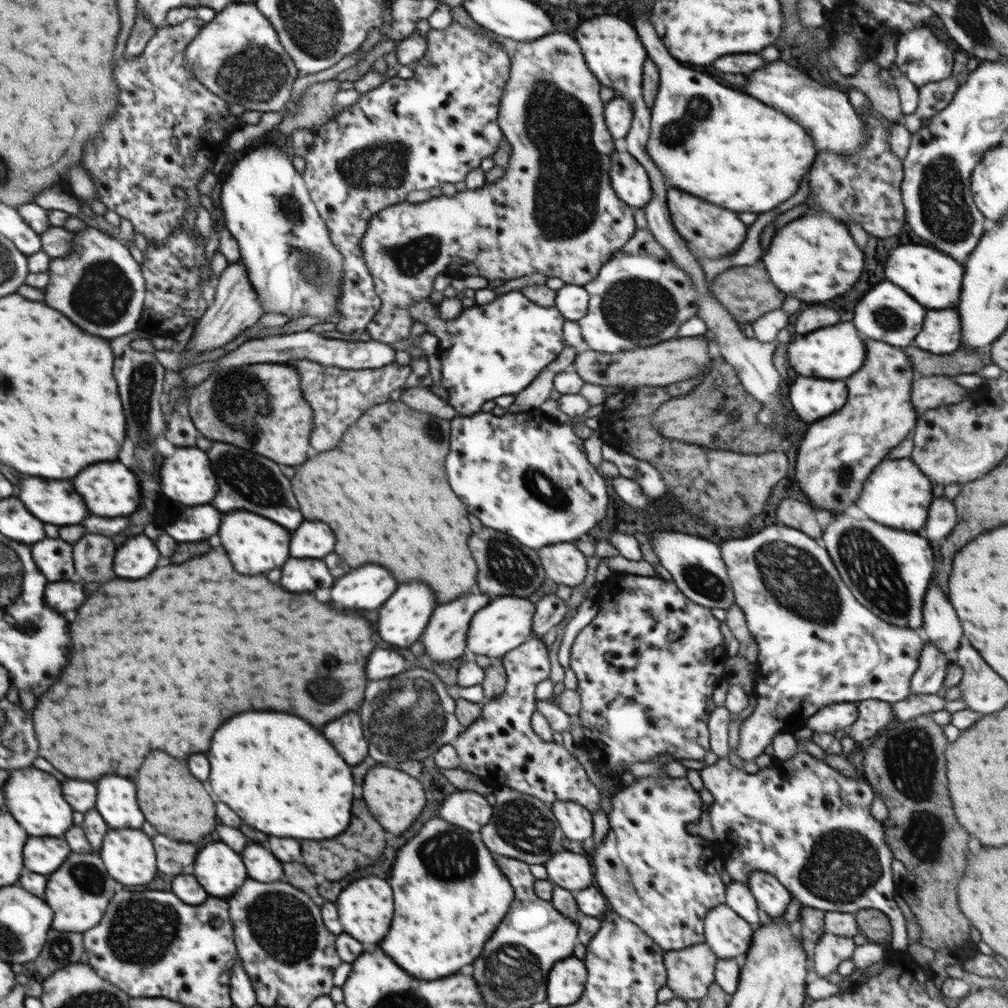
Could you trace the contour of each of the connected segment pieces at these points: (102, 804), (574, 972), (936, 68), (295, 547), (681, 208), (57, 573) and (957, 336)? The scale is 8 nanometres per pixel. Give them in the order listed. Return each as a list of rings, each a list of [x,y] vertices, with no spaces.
[[[100,778],[96,810],[106,818],[110,828],[140,828],[144,824],[136,802],[136,786],[128,778]]]
[[[566,957],[555,962],[547,982],[547,1000],[553,1006],[574,1004],[583,993],[587,968],[582,959]]]
[[[912,27],[902,33],[896,43],[894,63],[915,87],[920,88],[929,82],[938,82],[951,76],[954,57],[960,48],[954,42],[943,41],[930,27]]]
[[[304,520],[290,540],[290,556],[294,558],[324,558],[334,552],[336,536],[324,522]]]
[[[668,187],[667,190],[667,207],[671,222],[695,257],[718,260],[734,254],[746,240],[746,225],[738,218],[736,212],[720,210],[710,202],[700,202],[700,198],[694,198],[680,189]]]
[[[60,537],[36,542],[31,553],[48,582],[70,581],[77,578],[73,546]]]
[[[957,307],[928,310],[916,346],[932,354],[950,354],[961,348],[960,315]]]

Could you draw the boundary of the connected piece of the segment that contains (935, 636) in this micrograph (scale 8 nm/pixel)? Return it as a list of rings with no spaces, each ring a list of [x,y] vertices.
[[[932,580],[932,586],[923,602],[924,630],[934,646],[945,655],[953,655],[960,646],[962,626],[960,620],[940,584]]]

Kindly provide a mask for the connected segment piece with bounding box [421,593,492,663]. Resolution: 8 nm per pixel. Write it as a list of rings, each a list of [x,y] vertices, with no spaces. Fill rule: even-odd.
[[[464,594],[460,598],[456,598],[454,602],[442,604],[434,610],[432,618],[428,626],[422,633],[422,644],[426,648],[430,660],[438,663],[451,662],[466,655],[466,635],[468,635],[469,624],[471,624],[472,616],[481,608],[484,608],[490,601],[490,596],[484,594]]]

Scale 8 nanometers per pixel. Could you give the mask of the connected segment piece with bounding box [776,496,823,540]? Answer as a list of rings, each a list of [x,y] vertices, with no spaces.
[[[787,496],[778,503],[776,516],[780,524],[804,531],[813,539],[817,540],[823,536],[814,515],[814,506],[810,503],[800,502]]]

